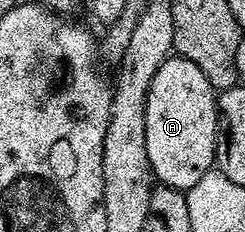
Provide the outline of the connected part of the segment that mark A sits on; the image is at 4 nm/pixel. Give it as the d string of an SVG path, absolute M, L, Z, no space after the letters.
M172 54L158 66L146 98L146 158L150 158L153 177L165 188L187 190L194 187L207 172L213 171L218 145L218 93L206 82L202 70L186 58Z

